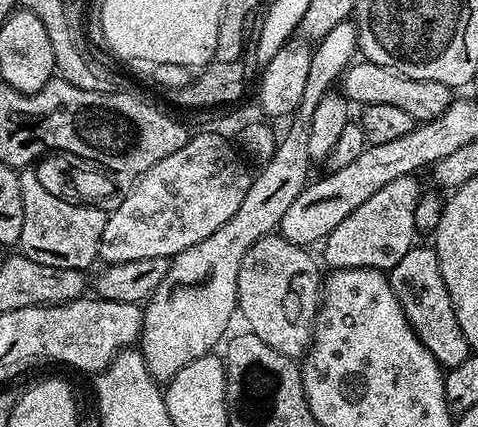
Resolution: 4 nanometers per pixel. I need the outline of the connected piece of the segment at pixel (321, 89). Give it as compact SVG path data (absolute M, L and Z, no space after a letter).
M351 20L340 22L315 44L305 91L298 109L292 112L288 121L292 128L279 136L273 155L262 163L260 172L251 176L245 200L238 211L210 237L171 257L162 285L158 285L151 299L143 304L144 324L138 340L138 350L146 361L146 369L157 383L167 384L182 365L190 365L190 361L198 361L198 357L215 352L220 338L222 343L229 334L228 322L238 311L236 294L242 257L246 257L248 250L263 235L273 234L279 228L282 217L286 217L286 209L294 205L294 197L308 186L308 170L314 167L310 157L311 118L322 97L351 66L358 50L356 24Z

